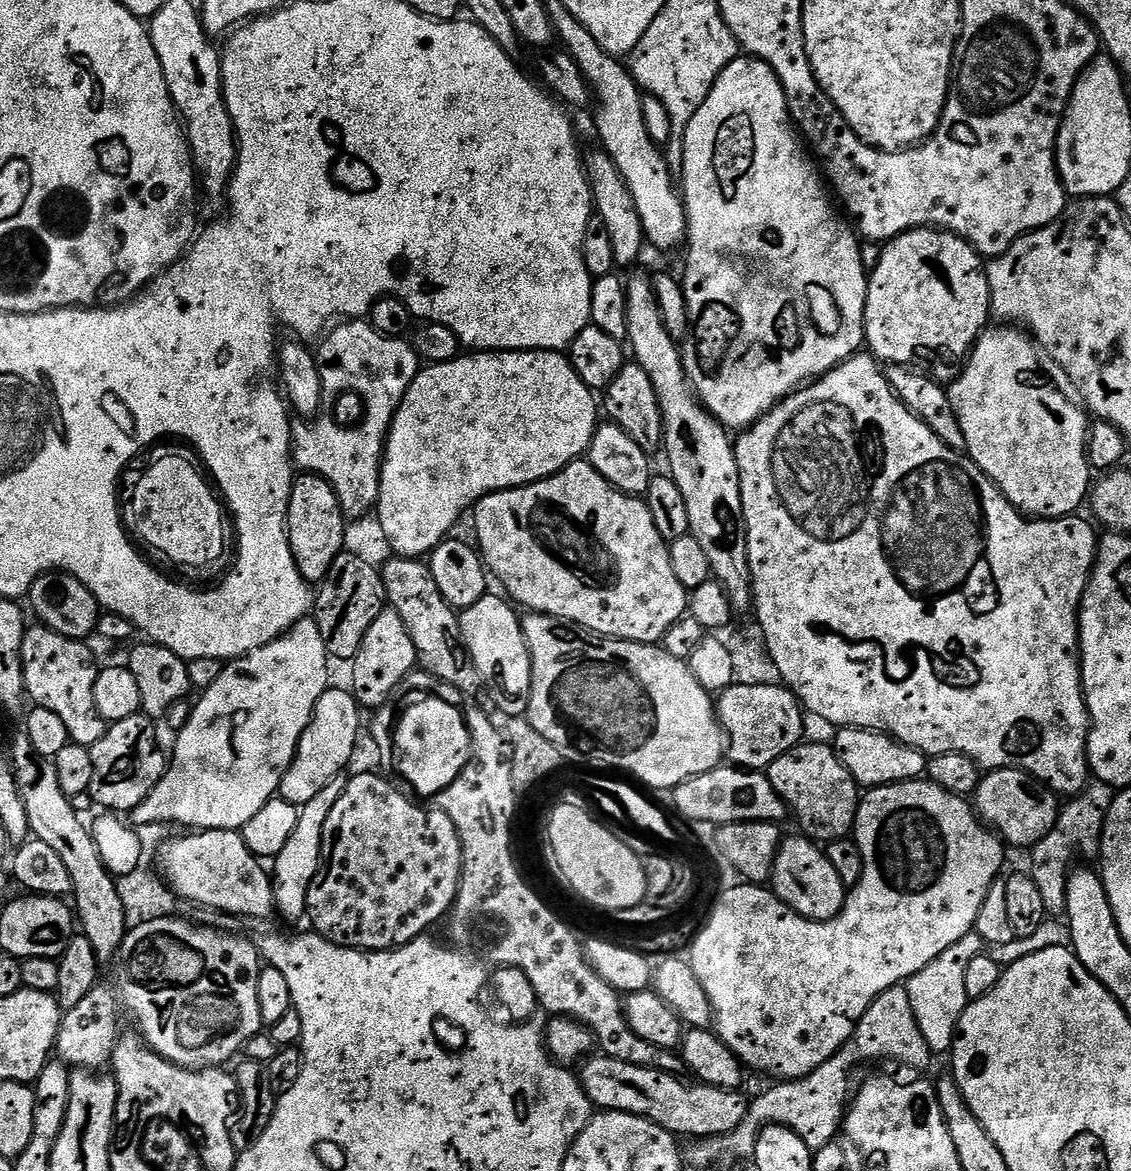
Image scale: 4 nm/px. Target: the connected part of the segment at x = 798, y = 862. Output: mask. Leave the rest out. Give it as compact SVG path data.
M795 834L781 839L780 849L774 858L772 867L771 891L786 906L790 906L799 916L808 920L829 920L834 918L844 905L846 889L842 878L830 866L825 849L819 843L813 842L803 835Z

